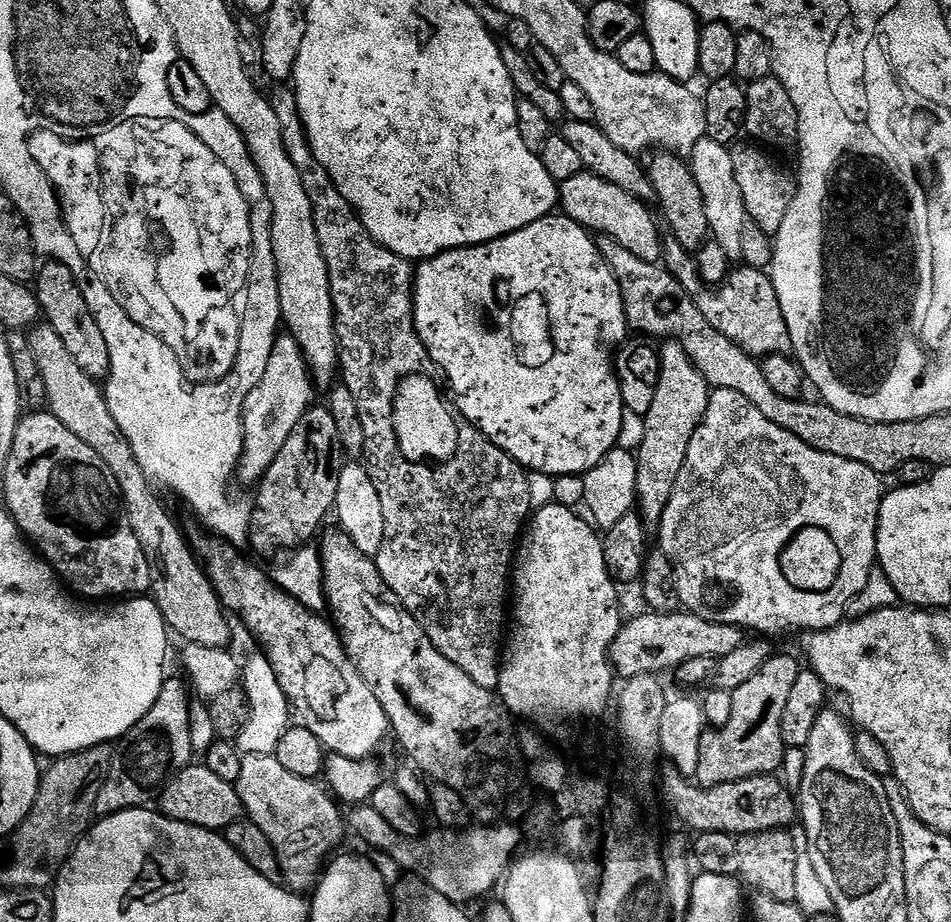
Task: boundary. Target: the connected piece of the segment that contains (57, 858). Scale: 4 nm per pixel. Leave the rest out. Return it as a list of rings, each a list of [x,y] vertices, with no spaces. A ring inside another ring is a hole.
[[[99,744],[93,748],[87,748],[81,752],[71,752],[68,756],[61,756],[53,759],[52,764],[49,768],[43,769],[40,786],[36,792],[34,802],[27,809],[28,813],[23,813],[22,819],[17,823],[14,835],[11,837],[10,843],[12,843],[12,857],[8,860],[8,865],[4,868],[4,884],[5,889],[11,890],[14,888],[38,888],[41,890],[48,890],[55,885],[56,880],[60,877],[60,871],[63,870],[65,862],[72,857],[72,851],[76,849],[76,845],[79,844],[80,840],[84,836],[84,833],[88,831],[90,825],[93,823],[94,817],[96,816],[96,803],[98,802],[98,790],[102,790],[102,786],[106,782],[106,778],[110,774],[112,769],[112,754],[113,749],[106,744]]]

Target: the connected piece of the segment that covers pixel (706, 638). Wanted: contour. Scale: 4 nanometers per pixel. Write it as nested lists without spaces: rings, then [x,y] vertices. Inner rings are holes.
[[[644,610],[641,616],[621,623],[620,632],[612,643],[612,667],[621,681],[627,682],[639,676],[655,676],[671,673],[690,658],[710,659],[719,662],[726,654],[734,654],[746,643],[746,632],[732,624],[724,624],[719,618],[707,620],[707,615],[677,610],[653,612]]]

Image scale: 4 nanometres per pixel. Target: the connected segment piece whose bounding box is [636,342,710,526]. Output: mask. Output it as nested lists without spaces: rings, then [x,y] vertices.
[[[675,342],[665,343],[659,349],[659,356],[660,374],[656,381],[654,404],[643,416],[646,436],[636,456],[636,502],[640,515],[649,526],[659,525],[662,514],[670,502],[670,494],[674,494],[674,482],[678,482],[678,474],[682,474],[686,450],[690,450],[690,438],[694,438],[706,414],[710,395],[710,385],[688,357],[683,346]]]

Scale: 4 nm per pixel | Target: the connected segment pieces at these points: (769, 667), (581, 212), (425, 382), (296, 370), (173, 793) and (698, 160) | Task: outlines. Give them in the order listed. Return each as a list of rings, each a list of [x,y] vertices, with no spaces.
[[[773,654],[746,682],[732,693],[734,714],[730,716],[727,726],[705,731],[700,743],[700,771],[698,783],[701,788],[714,788],[720,785],[733,784],[748,777],[771,775],[784,763],[786,745],[782,732],[782,714],[786,714],[786,701],[798,682],[802,670],[792,656]]]
[[[579,172],[574,178],[565,180],[559,185],[558,204],[563,215],[569,216],[571,220],[578,222],[593,234],[614,238],[637,258],[642,258],[651,264],[661,259],[661,225],[658,220],[656,225],[656,220],[648,209],[649,205],[630,195],[626,190],[614,186],[614,182],[606,182],[593,172]]]
[[[413,374],[400,381],[395,400],[395,430],[400,452],[407,460],[431,465],[433,462],[452,459],[452,455],[458,450],[460,424],[450,404],[449,408],[439,386],[428,374]]]
[[[291,334],[277,336],[274,350],[270,350],[270,366],[266,366],[262,382],[250,390],[244,403],[244,449],[240,455],[240,465],[236,467],[237,481],[251,486],[259,485],[274,458],[278,458],[282,446],[286,446],[290,430],[294,430],[294,426],[302,422],[302,414],[313,407],[312,392],[314,381],[300,344]]]
[[[200,762],[182,769],[177,776],[173,776],[168,781],[164,791],[159,793],[158,808],[171,820],[186,822],[190,826],[219,833],[223,833],[224,829],[229,828],[245,815],[244,803],[236,793],[236,785],[218,778],[217,774]]]
[[[707,138],[700,140],[692,151],[690,167],[694,182],[698,182],[698,190],[702,190],[702,202],[706,202],[706,218],[712,227],[711,239],[720,244],[726,254],[740,258],[743,254],[743,228],[749,223],[749,219],[742,190],[738,188],[738,178],[734,176],[734,158],[729,145]]]

